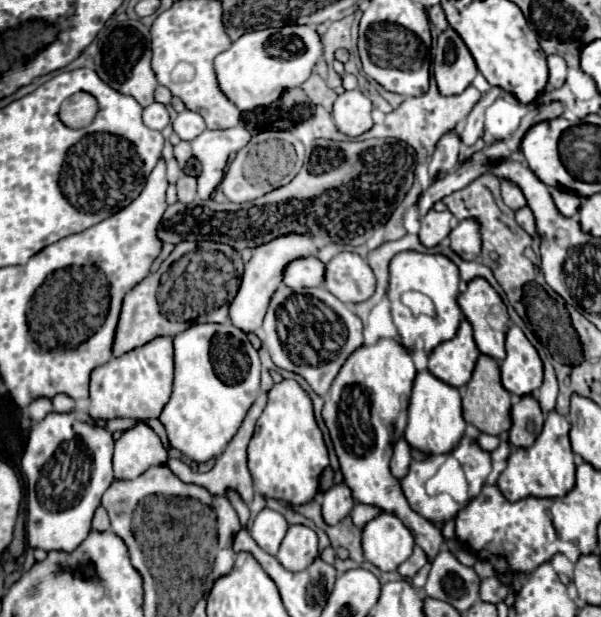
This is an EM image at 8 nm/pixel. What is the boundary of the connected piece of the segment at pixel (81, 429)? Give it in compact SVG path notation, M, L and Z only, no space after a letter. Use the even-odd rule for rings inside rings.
M72 410L70 414L50 412L42 422L32 426L28 446L22 456L22 474L28 482L26 538L30 548L42 548L46 552L48 550L70 552L88 536L92 528L94 510L100 506L100 498L106 492L106 488L114 482L112 450L114 450L112 432L98 426L98 422L92 420L90 414L82 410Z

